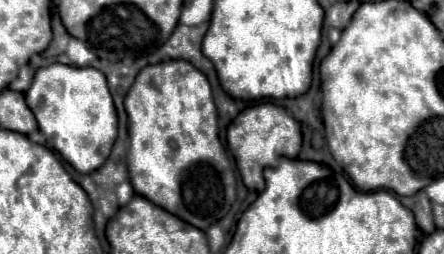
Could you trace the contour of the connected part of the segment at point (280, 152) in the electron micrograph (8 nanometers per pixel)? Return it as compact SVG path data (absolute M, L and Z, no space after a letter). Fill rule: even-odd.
M264 102L242 110L228 126L228 148L236 160L243 183L252 192L265 188L263 171L267 166L276 166L278 158L296 158L302 146L298 122L286 114L283 107Z

